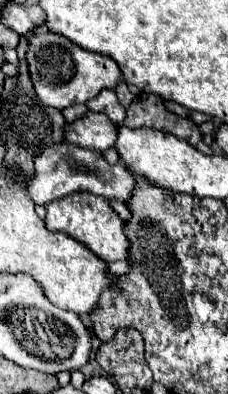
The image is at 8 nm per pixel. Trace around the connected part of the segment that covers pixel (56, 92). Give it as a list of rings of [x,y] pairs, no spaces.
[[[45,26],[37,28],[35,34],[29,38],[25,58],[29,64],[29,76],[37,92],[37,98],[45,106],[57,110],[63,110],[71,104],[85,104],[87,100],[95,98],[103,88],[115,88],[115,84],[121,80],[117,62],[113,62],[107,56],[83,50],[81,46],[69,42],[69,38],[55,34]]]

